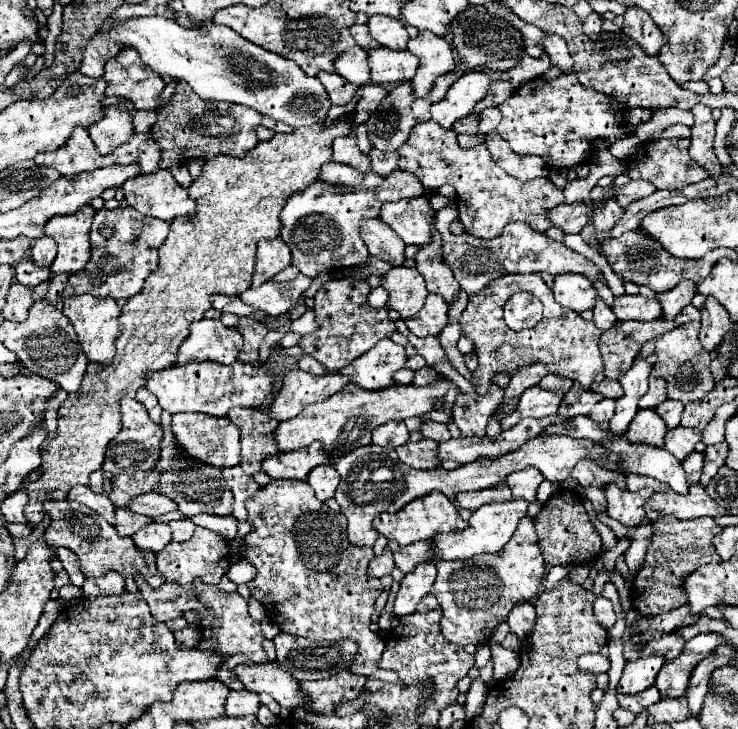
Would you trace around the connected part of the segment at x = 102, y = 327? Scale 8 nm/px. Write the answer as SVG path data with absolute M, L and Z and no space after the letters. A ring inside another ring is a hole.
M83 294L83 296L67 298L63 306L63 314L73 324L85 356L91 362L109 364L109 360L113 360L115 356L115 340L121 336L121 326L117 320L117 316L121 316L121 306L113 298L95 298L95 296Z

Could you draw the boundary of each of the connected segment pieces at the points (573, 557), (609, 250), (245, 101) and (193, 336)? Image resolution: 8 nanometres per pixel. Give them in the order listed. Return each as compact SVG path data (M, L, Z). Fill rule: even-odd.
M559 488L541 508L539 516L535 518L535 530L541 536L541 550L543 558L549 566L565 566L565 564L587 564L595 556L599 556L601 550L601 536L595 530L593 522L589 520L589 514L583 506L583 500L567 488Z
M621 234L619 238L603 240L599 252L605 256L605 260L611 264L613 272L621 280L633 282L637 286L649 286L657 294L671 290L673 286L677 286L685 278L699 284L711 272L711 266L705 264L705 260L681 260L681 258L675 258L665 248L661 248L661 244L657 244L657 240L653 240L649 236L631 236L631 238L627 238L623 242L623 234Z
M149 16L113 26L109 38L137 48L145 66L159 76L185 80L193 92L205 100L225 100L249 106L293 128L323 122L333 106L325 86L317 78L305 76L305 72L293 60L243 40L243 36L227 26L205 24L201 28L181 28L175 20Z
M201 320L189 326L189 336L177 352L177 364L213 360L219 364L233 364L241 352L241 334L237 328L223 326L221 320Z

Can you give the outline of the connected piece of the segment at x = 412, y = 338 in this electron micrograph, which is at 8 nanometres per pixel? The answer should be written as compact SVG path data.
M397 322L397 330L409 338L409 342L417 348L417 352L419 352L429 364L435 364L435 362L439 362L439 360L445 358L445 352L443 352L443 348L441 348L441 342L439 342L437 336L431 336L431 340L421 340L421 338L417 338L415 334L411 334L411 332L407 330L407 326L401 324L401 322Z

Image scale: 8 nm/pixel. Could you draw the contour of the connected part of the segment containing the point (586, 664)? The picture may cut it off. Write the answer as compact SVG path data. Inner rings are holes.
M585 654L577 660L579 668L581 670L589 670L593 674L601 674L601 672L607 672L609 670L609 658L603 656L603 654Z

